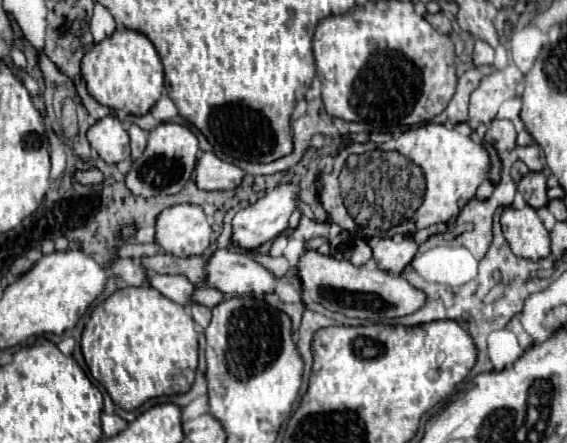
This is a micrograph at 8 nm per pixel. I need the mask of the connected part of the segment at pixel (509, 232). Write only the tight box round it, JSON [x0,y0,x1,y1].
[501,205,551,261]

